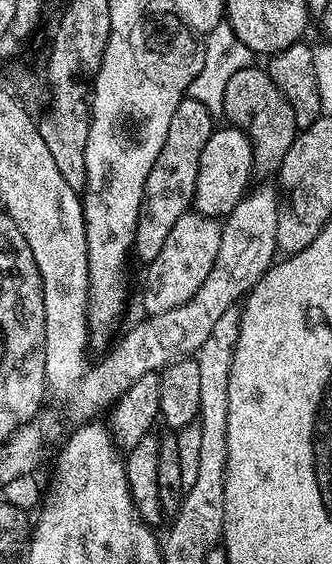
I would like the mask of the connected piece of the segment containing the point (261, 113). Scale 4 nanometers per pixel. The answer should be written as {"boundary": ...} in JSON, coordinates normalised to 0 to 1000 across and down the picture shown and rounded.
{"boundary":[[[801,121],[729,122],[714,126],[714,133],[702,133],[702,140],[690,140],[690,149],[678,152],[669,206],[687,207],[696,213],[687,216],[729,229],[756,248],[765,305],[837,309],[846,289],[858,282],[858,268],[883,261],[895,230],[883,211],[883,190],[870,190],[870,176],[846,168],[834,147],[822,147]]]}

